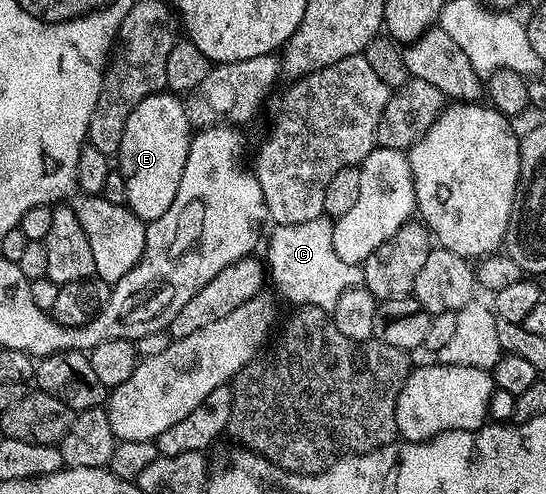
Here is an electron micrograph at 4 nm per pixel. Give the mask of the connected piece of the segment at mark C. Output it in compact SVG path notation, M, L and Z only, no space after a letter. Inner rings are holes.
M320 215L312 222L300 222L296 226L288 226L287 224L279 224L269 229L268 240L270 236L270 245L266 248L266 256L264 255L264 264L268 269L268 276L274 279L276 287L282 291L282 296L286 300L291 300L294 306L316 306L333 310L336 302L340 299L340 294L344 294L344 290L356 288L362 284L362 269L359 265L344 262L344 258L340 258L340 254L336 254L336 246L334 245L334 226L333 223L325 215Z

